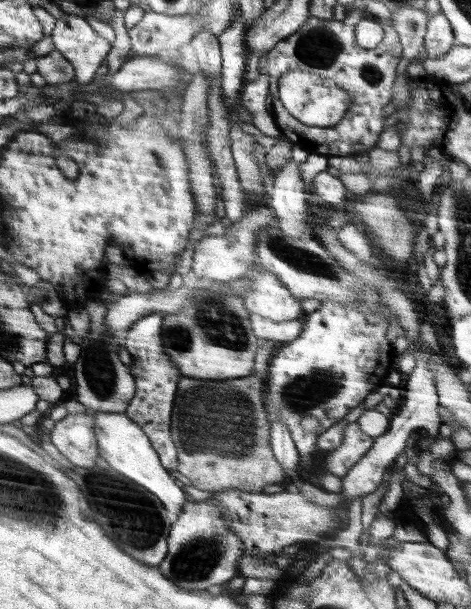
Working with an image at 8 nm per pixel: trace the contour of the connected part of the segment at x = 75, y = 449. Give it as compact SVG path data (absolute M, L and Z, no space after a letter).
M92 409L78 415L69 414L56 422L54 429L46 433L51 443L75 468L92 468L99 457L96 435L93 431Z

